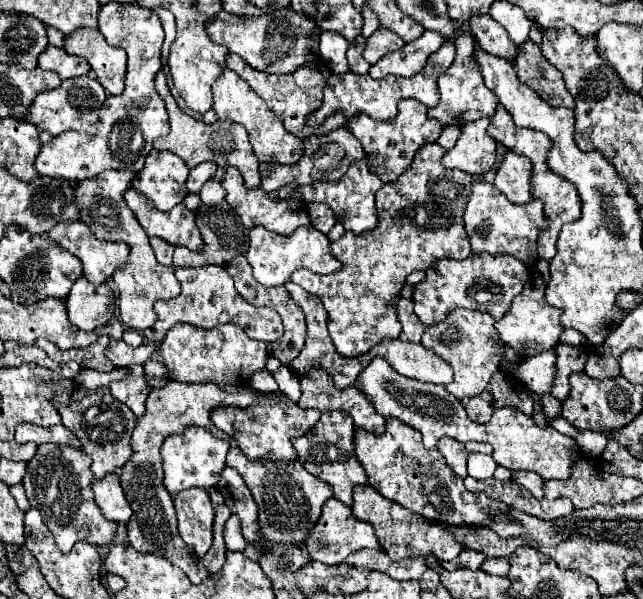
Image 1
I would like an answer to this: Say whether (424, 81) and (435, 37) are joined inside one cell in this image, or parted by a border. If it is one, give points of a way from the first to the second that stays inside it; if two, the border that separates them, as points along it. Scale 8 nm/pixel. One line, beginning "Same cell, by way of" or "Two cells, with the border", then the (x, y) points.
Two cells, with the border (369, 73), (369, 76), (375, 80), (390, 77), (390, 75), (403, 78), (414, 76), (422, 71), (428, 59), (439, 48), (446, 45), (449, 40)

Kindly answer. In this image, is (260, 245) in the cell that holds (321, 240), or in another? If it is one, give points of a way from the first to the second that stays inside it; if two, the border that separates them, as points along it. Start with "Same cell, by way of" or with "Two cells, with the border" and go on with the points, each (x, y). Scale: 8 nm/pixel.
Same cell, by way of (290, 251)

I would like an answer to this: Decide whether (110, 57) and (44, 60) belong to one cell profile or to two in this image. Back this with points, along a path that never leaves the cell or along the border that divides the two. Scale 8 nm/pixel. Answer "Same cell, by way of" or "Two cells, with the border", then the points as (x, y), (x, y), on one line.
Two cells, with the border (63, 47), (67, 54), (85, 58), (91, 65), (91, 74)

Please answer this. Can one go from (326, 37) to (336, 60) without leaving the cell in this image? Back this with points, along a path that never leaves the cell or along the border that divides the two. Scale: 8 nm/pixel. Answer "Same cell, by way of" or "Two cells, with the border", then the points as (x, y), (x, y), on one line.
Same cell, by way of (328, 49)

